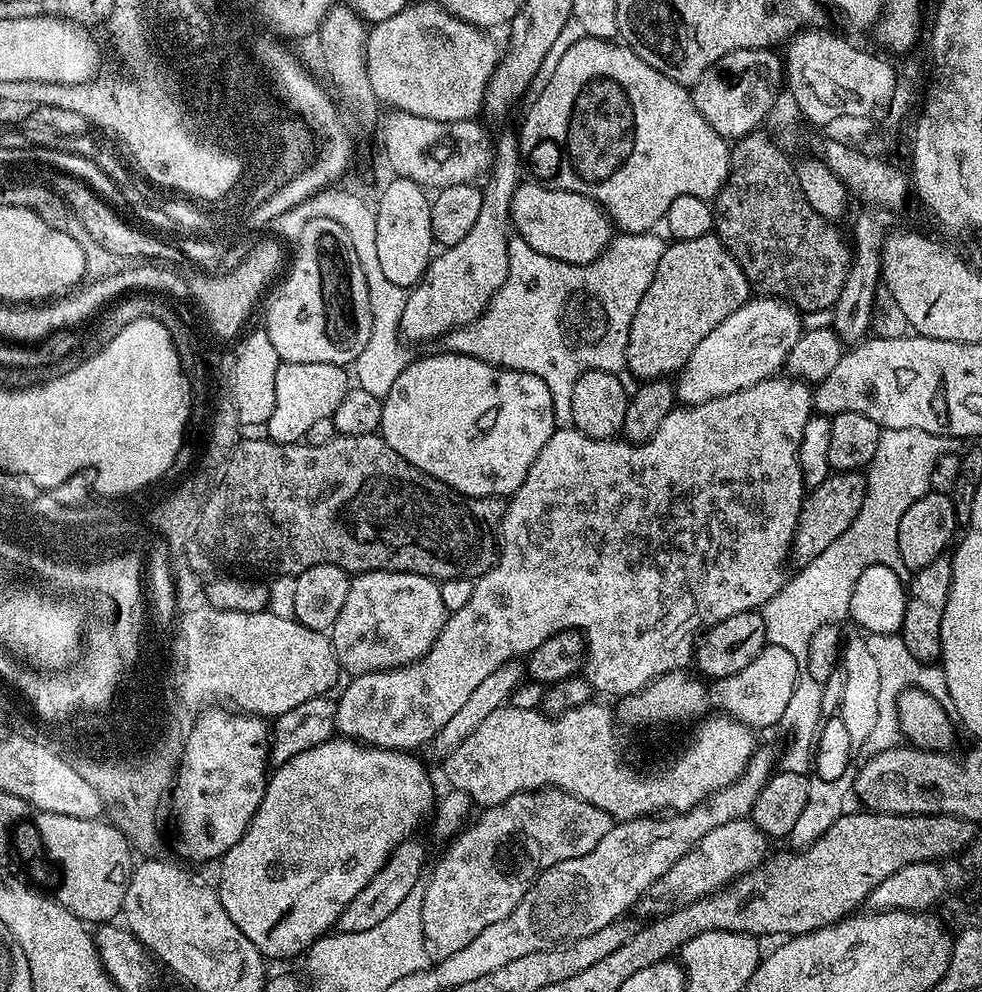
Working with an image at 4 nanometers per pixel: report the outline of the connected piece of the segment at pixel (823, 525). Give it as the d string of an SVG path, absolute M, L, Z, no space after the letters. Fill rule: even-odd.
M860 470L851 472L833 471L826 478L826 482L822 482L817 488L811 489L804 497L804 505L800 511L800 517L796 523L796 533L792 539L791 559L797 560L797 565L803 566L814 562L814 558L818 558L818 554L822 554L822 550L826 550L826 546L830 546L830 542L834 542L834 538L839 538L845 530L850 530L850 522L854 522L854 518L858 518L858 510L862 510L862 502L868 493L869 477L864 477L865 473Z

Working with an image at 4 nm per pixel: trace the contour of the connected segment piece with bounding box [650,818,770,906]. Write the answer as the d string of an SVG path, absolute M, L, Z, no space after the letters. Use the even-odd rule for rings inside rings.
M751 819L735 820L734 822L722 822L722 826L714 826L706 838L702 838L662 878L657 880L650 889L650 896L662 903L664 906L679 906L700 900L709 896L711 892L718 892L727 888L733 880L746 874L751 868L756 868L769 855L769 837L758 830Z

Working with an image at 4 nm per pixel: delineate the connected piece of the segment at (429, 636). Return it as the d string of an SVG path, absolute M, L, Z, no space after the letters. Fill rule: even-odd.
M361 572L349 579L346 602L330 629L330 639L341 669L349 677L361 676L367 672L385 672L391 668L413 664L427 654L444 629L449 615L446 606L442 606L439 583L429 576L413 572Z

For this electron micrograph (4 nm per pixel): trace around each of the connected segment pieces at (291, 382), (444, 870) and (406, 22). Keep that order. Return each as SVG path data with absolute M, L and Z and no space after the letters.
M283 362L278 366L278 375L274 378L274 414L270 414L266 425L267 439L279 444L295 444L303 441L314 422L322 418L332 418L334 410L338 410L338 405L342 398L346 398L350 387L350 376L339 364L327 364L326 362Z
M539 788L536 792L519 792L510 798L506 798L506 802L496 804L492 808L484 808L481 813L480 817L477 818L476 816L443 849L443 852L445 851L444 857L437 862L433 870L431 867L430 875L427 877L426 898L422 898L422 930L424 931L424 939L429 949L440 958L454 954L454 950L462 950L462 946L470 946L470 942L474 938L478 938L478 934L482 934L482 930L486 930L486 926L490 926L494 922L509 916L514 910L514 906L518 906L518 902L522 902L524 895L531 890L532 883L536 881L544 869L554 866L558 862L566 862L570 858L582 858L582 854L590 854L590 850L594 850L594 846L598 846L598 842L602 842L602 838L606 838L606 834L612 829L614 823L612 816L606 814L606 810L602 810L574 794L564 792L560 788Z
M438 2L409 3L407 8L394 14L394 18L386 18L369 27L364 58L370 86L374 86L374 94L381 105L409 112L418 118L450 122L479 117L484 107L486 86L502 57L501 49L496 49L495 42L488 36L491 35L485 29L475 28L470 22L450 14Z

